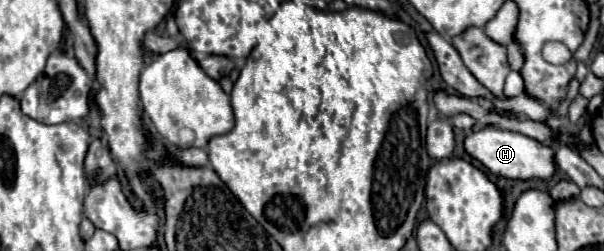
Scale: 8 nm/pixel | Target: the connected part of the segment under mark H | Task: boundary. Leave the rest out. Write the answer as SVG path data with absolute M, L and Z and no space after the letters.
M485 127L481 131L475 131L465 137L465 151L497 177L549 179L555 173L551 149L531 137L523 137L521 133L513 133L513 131L503 131L503 129L495 129L495 127Z

